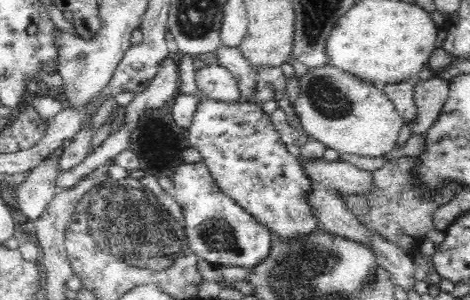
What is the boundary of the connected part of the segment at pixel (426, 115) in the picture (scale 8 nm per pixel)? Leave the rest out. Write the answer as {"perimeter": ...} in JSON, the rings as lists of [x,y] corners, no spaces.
{"perimeter":[[[431,77],[414,86],[417,120],[414,134],[424,134],[438,121],[449,93],[448,83],[439,77]]]}

